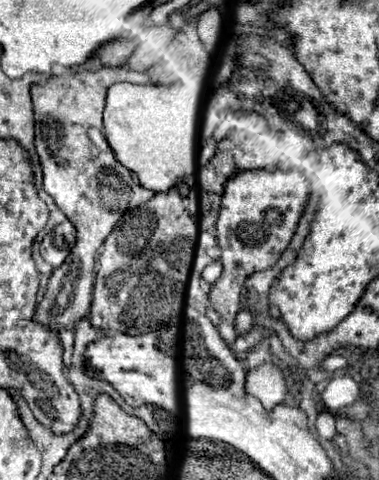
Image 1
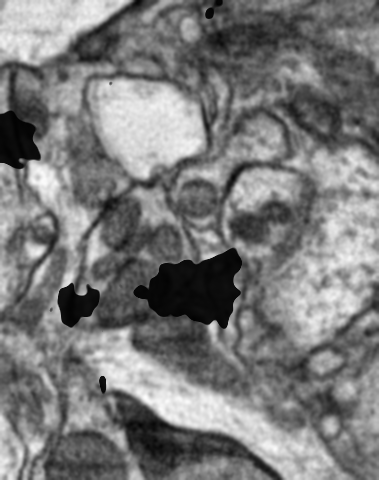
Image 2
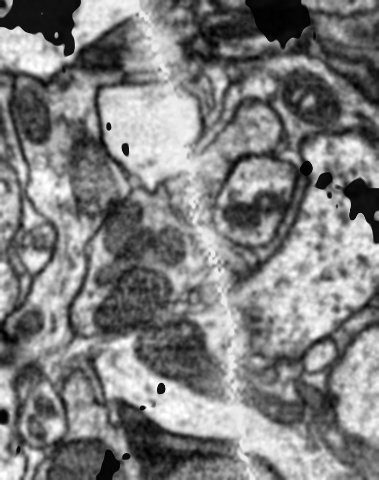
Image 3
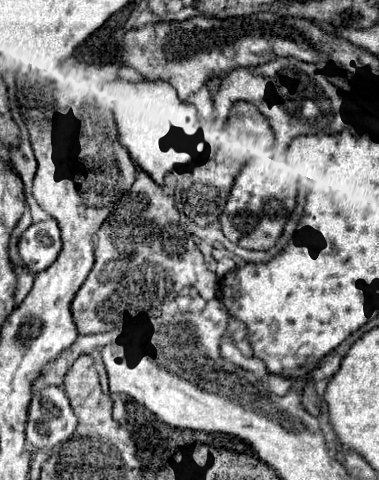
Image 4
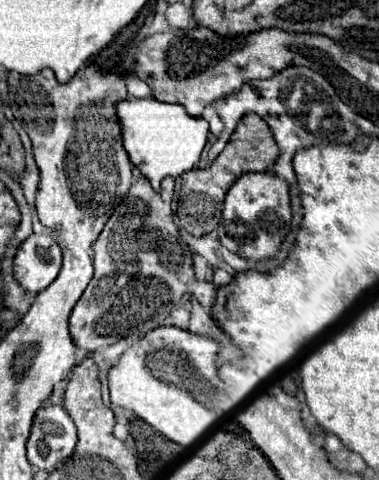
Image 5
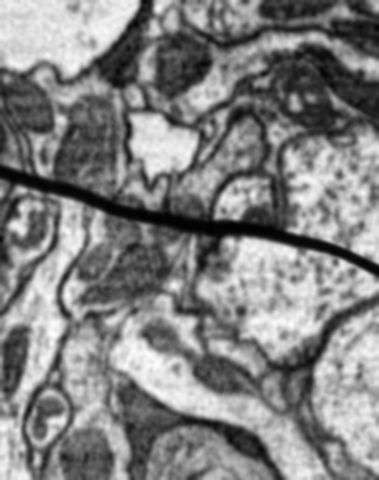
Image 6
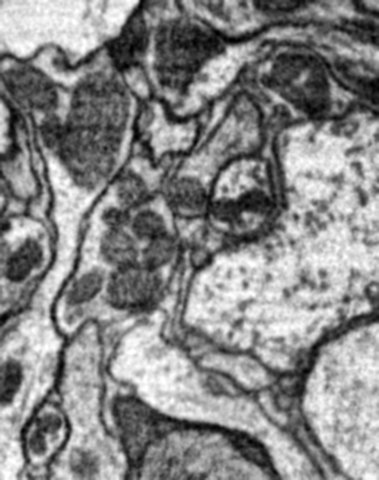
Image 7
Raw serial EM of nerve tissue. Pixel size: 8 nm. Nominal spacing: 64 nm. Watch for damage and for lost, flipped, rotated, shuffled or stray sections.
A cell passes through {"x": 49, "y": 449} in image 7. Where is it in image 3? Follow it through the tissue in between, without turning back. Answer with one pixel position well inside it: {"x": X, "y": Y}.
{"x": 43, "y": 422}

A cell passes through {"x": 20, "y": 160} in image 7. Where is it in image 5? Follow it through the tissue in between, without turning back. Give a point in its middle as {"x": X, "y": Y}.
{"x": 9, "y": 155}

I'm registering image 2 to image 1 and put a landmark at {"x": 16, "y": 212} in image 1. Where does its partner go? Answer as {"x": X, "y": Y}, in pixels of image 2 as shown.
{"x": 0, "y": 205}

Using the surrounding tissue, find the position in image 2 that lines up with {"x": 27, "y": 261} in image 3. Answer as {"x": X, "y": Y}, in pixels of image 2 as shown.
{"x": 26, "y": 253}

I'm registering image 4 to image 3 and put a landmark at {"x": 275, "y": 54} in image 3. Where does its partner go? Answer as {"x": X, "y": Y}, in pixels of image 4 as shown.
{"x": 270, "y": 60}

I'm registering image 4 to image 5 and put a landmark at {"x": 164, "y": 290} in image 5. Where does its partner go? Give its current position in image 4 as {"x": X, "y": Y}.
{"x": 165, "y": 278}

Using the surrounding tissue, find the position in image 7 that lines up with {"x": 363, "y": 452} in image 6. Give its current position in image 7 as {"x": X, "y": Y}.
{"x": 361, "y": 463}

